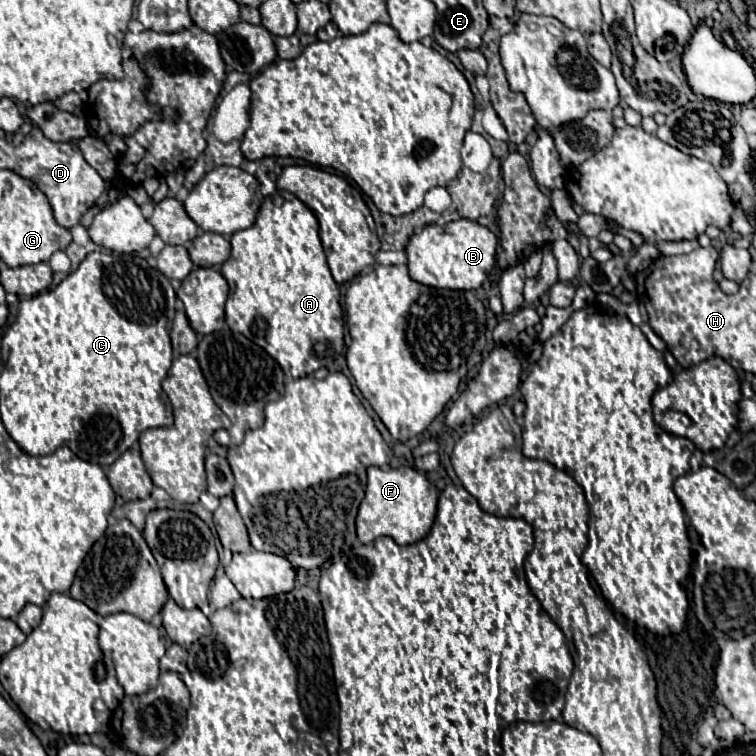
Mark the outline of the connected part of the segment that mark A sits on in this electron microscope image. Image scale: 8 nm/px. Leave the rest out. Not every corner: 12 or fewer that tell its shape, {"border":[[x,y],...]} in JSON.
{"border":[[264,198],[222,264],[226,322],[286,374],[343,351],[314,212]]}

